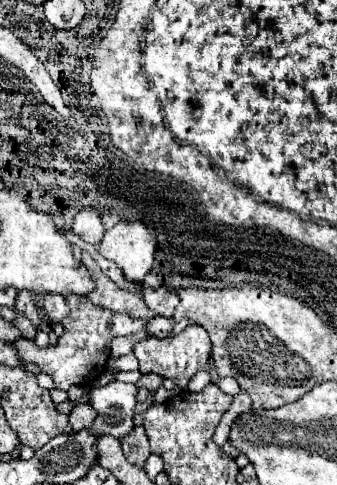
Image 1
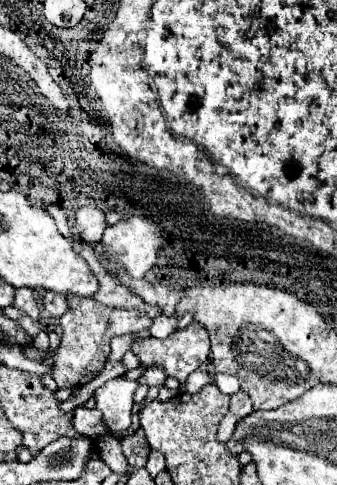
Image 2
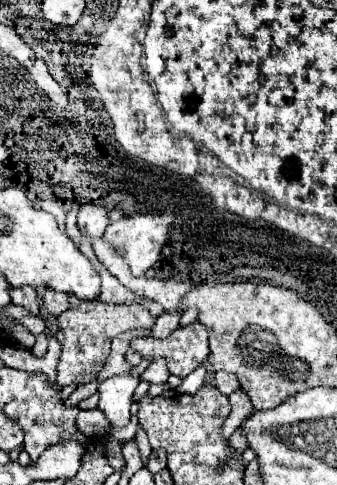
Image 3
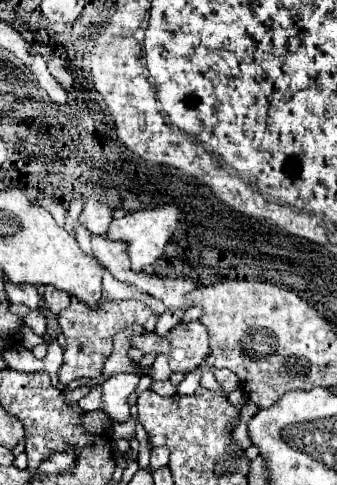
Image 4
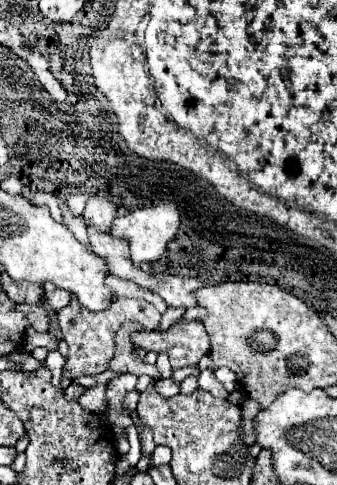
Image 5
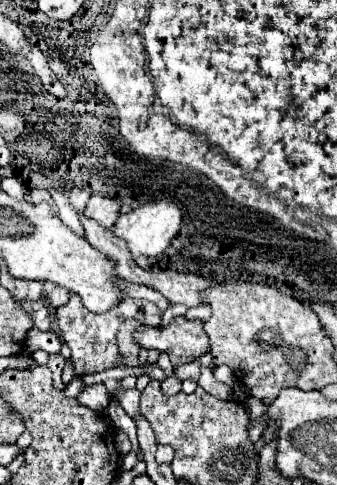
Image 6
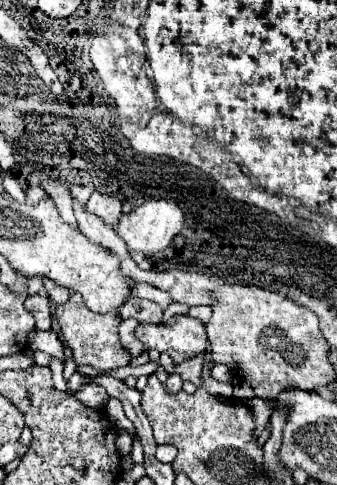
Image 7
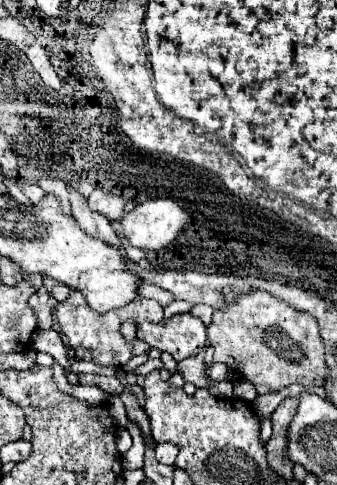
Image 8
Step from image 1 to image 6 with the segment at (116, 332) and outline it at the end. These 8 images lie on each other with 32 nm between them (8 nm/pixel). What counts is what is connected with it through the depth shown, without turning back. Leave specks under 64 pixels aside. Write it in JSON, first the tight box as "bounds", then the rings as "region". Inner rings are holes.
{"bounds":[56,294,162,376],"region":[[[76,294],[70,296],[70,302],[66,306],[60,306],[56,310],[56,316],[58,316],[58,322],[62,326],[62,338],[72,350],[70,360],[74,362],[74,370],[80,376],[82,374],[102,372],[102,370],[118,366],[120,352],[118,352],[118,344],[116,344],[116,334],[118,334],[118,326],[126,318],[134,318],[134,320],[138,320],[144,326],[160,326],[160,320],[162,320],[162,312],[158,310],[158,306],[148,302],[148,300],[124,298],[112,310],[108,310],[104,314],[92,314],[88,308],[82,306],[80,296],[76,296]]]}

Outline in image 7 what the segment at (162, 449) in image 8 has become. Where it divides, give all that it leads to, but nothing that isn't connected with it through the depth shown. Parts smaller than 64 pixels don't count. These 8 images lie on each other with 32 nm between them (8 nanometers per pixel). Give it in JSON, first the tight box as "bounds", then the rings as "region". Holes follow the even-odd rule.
{"bounds":[156,444,176,464],"region":[[[160,444],[158,450],[156,450],[156,460],[158,462],[164,462],[164,464],[172,464],[174,458],[176,458],[176,448],[172,444]]]}

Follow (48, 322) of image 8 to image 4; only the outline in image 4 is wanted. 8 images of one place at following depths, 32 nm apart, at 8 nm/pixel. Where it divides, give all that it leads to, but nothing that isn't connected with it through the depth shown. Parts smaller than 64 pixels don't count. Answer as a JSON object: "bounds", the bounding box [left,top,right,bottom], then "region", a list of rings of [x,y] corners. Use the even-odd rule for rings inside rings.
{"bounds":[12,304,46,334],"region":[[[18,304],[18,306],[12,306],[12,312],[20,314],[26,322],[26,326],[30,326],[36,334],[46,334],[46,316],[42,312],[42,308],[28,308],[24,304]]]}

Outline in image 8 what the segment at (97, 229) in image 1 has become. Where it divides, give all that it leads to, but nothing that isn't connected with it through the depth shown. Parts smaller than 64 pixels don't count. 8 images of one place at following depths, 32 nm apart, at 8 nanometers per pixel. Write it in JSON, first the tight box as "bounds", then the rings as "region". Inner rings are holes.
{"bounds":[90,190,124,220],"region":[[[94,190],[90,194],[90,208],[104,212],[110,220],[120,220],[124,216],[124,198],[108,194],[108,192]]]}

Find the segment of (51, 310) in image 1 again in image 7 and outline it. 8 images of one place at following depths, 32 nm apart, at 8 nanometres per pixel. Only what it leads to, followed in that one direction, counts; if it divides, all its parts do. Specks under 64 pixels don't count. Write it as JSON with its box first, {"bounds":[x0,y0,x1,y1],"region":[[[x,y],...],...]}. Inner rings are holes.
{"bounds":[44,278,70,304],"region":[[[44,278],[44,288],[46,288],[48,296],[50,296],[56,304],[64,304],[64,300],[68,300],[68,296],[70,296],[70,290],[68,290],[68,288],[58,286],[58,284],[54,284],[54,282],[48,280],[48,278]]]}

